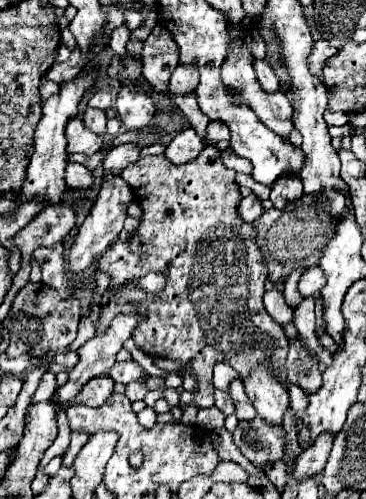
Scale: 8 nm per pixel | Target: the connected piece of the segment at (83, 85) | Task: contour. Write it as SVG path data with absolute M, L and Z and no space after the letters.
M92 69L84 75L78 75L66 83L60 83L60 93L52 95L44 105L42 105L42 119L36 127L34 133L34 155L30 157L30 165L26 171L26 181L22 185L22 193L18 197L20 203L30 201L34 197L44 197L50 205L60 205L64 191L66 191L66 181L64 181L64 169L66 169L66 123L78 115L78 105L84 97L84 93L96 85L98 81L98 69Z

